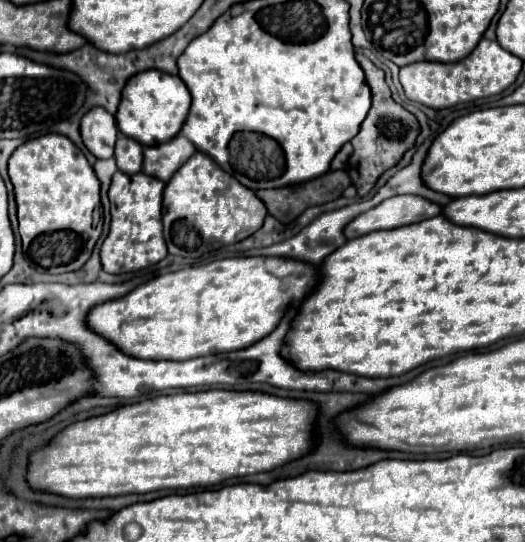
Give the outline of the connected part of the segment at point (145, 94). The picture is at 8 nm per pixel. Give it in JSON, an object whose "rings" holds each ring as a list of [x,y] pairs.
{"rings":[[[146,70],[138,72],[126,82],[122,90],[122,102],[116,112],[116,122],[118,130],[124,136],[134,138],[144,146],[152,146],[162,144],[164,140],[176,136],[188,116],[188,110],[190,110],[190,92],[178,76],[160,70]]]}

